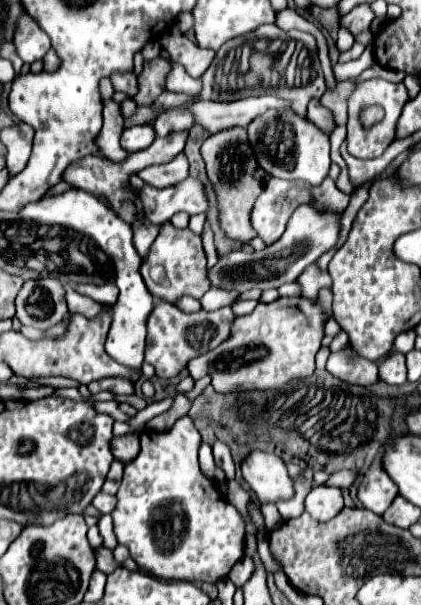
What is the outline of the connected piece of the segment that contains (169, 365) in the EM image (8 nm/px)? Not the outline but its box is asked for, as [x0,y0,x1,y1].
[145,299,235,379]

